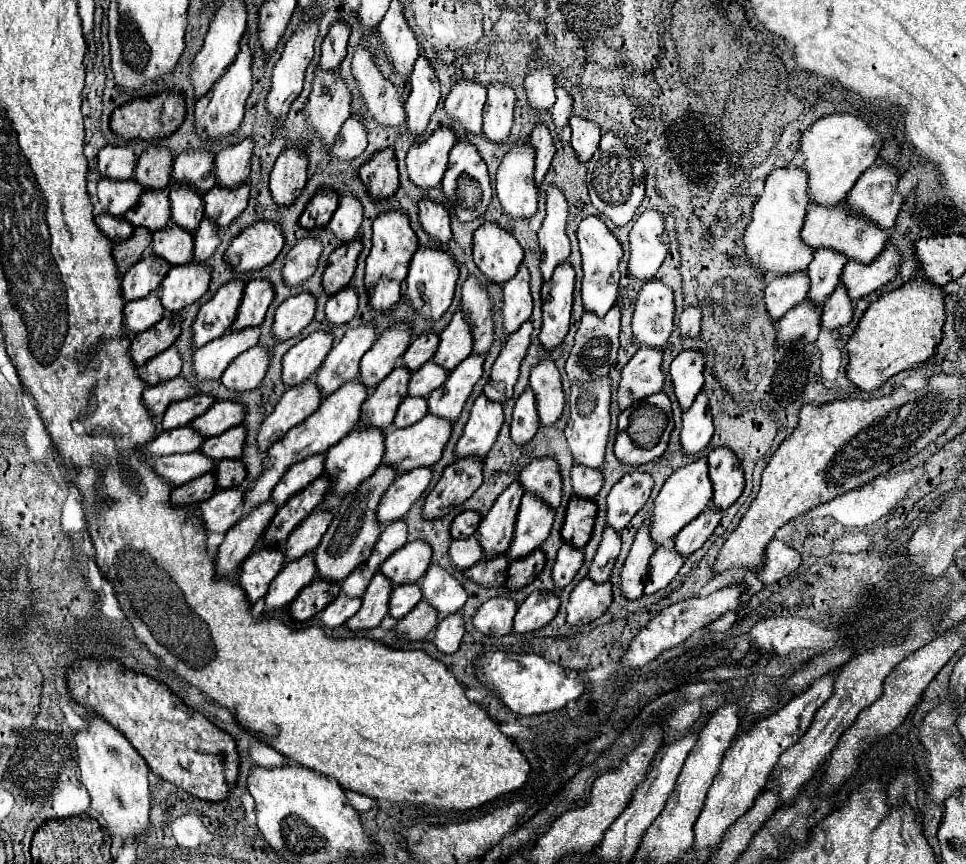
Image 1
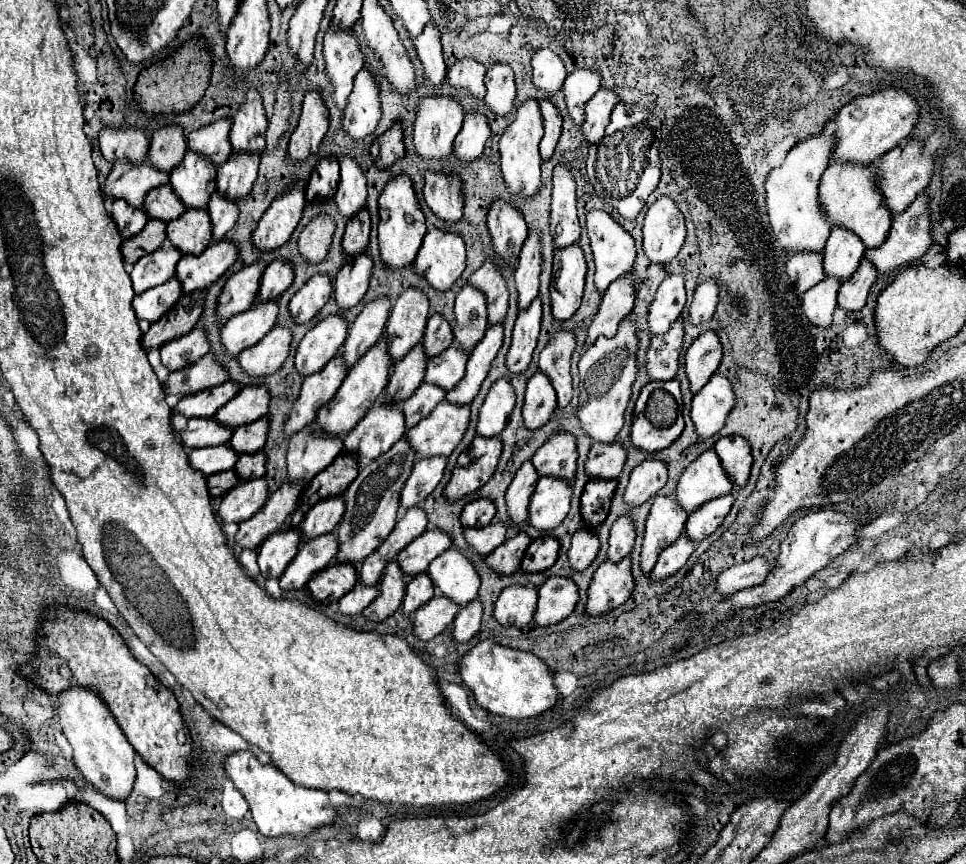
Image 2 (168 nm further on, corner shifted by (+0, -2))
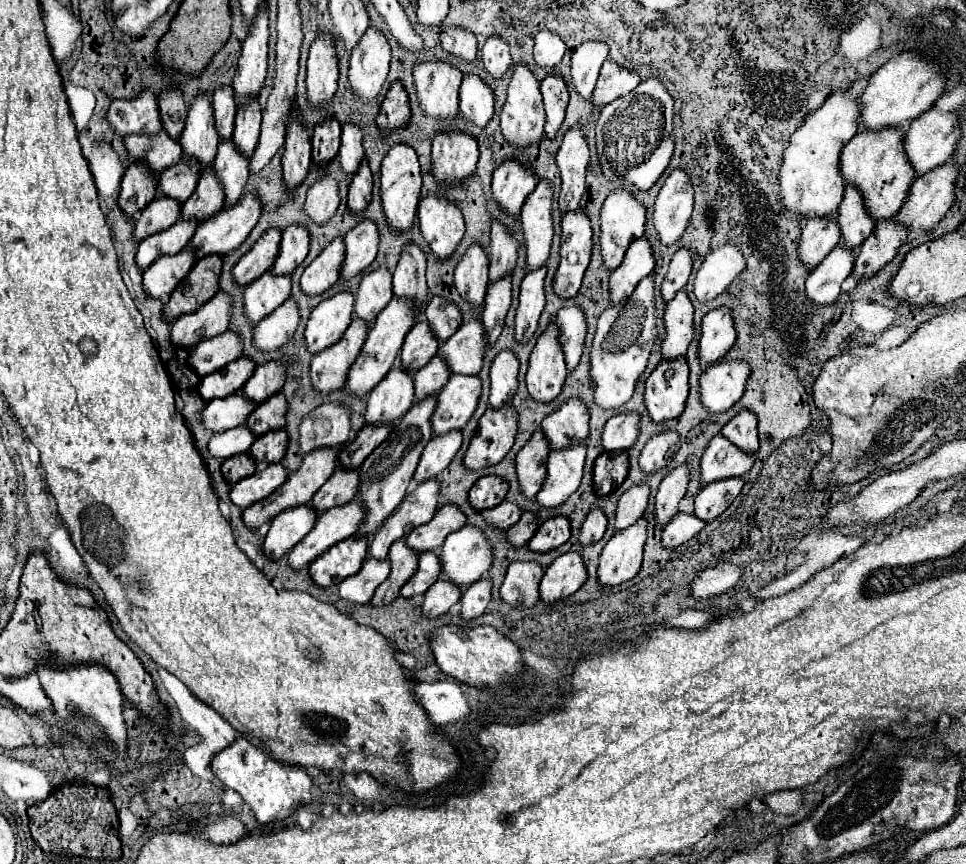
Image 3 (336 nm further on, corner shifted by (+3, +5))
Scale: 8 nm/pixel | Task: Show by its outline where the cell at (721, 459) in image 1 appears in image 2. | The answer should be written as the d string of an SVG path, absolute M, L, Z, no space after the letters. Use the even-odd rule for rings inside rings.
M729 435L721 437L715 443L715 451L721 457L721 463L725 465L725 471L729 473L735 487L743 487L749 479L749 471L753 465L753 453L751 445L741 435Z

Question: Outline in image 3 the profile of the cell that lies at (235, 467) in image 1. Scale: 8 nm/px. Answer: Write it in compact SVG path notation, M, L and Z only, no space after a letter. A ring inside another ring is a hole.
M276 430L276 432L268 432L264 436L260 436L248 450L250 458L254 458L254 462L258 464L274 464L280 462L280 458L284 458L286 452L286 444L288 444L288 434L284 430Z

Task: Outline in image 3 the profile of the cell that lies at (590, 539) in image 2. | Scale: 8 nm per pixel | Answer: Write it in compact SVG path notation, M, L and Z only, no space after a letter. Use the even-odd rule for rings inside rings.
M592 510L592 512L586 516L586 520L584 520L582 528L580 528L580 536L578 536L580 542L578 542L578 544L580 544L580 546L592 546L594 542L598 542L598 540L604 536L606 524L608 524L606 516L604 516L600 510Z

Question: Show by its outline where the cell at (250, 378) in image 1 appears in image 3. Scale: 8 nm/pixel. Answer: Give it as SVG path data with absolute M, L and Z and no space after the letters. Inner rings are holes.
M288 298L274 314L264 318L256 328L254 328L254 346L262 352L272 352L280 350L286 342L292 340L296 328L298 328L300 316L296 302Z

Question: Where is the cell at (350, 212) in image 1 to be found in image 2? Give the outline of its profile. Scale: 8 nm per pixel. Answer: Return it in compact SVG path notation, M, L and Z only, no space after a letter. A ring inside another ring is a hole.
M345 155L345 157L341 157L339 163L341 163L341 181L339 181L339 187L335 193L335 201L337 201L341 215L349 219L349 217L353 217L353 213L357 213L357 211L361 211L361 207L365 207L367 179L353 157Z

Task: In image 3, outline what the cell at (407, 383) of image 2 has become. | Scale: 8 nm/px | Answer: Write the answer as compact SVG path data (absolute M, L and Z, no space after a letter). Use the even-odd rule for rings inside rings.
M416 322L408 332L400 352L402 370L416 372L424 364L428 364L436 352L438 352L438 340L434 338L428 322Z

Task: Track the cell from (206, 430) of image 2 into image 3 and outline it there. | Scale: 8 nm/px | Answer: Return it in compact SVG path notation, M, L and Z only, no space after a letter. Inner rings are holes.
M236 392L228 398L208 402L206 408L200 412L200 420L202 426L210 432L224 432L242 426L254 408L254 402L248 402L240 392Z

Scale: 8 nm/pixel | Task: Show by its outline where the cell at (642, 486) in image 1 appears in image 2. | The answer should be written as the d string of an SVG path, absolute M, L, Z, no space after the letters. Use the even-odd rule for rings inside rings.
M647 459L639 463L629 479L625 489L625 503L637 507L653 497L667 483L667 465L659 459Z

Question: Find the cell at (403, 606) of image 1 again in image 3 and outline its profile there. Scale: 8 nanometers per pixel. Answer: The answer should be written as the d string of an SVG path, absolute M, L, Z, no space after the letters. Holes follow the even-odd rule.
M422 552L418 556L418 570L404 584L402 596L410 598L414 594L424 594L440 578L440 562L434 552Z

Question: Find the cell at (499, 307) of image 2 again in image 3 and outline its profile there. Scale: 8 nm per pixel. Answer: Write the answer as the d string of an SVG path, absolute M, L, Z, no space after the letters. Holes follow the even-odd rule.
M494 220L490 232L488 260L490 260L490 284L508 276L516 264L516 240L508 234L508 230Z

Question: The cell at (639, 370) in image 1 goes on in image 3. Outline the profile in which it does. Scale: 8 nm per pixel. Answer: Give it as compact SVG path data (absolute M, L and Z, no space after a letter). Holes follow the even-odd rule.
M684 290L666 304L664 326L668 330L660 346L664 360L674 360L686 354L686 348L694 336L692 314L694 314L694 308Z

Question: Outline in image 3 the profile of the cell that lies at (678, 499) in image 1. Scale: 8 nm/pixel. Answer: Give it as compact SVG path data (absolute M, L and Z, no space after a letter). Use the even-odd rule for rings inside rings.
M722 434L714 436L700 458L700 482L710 484L726 478L742 478L752 468L756 456L738 450Z

